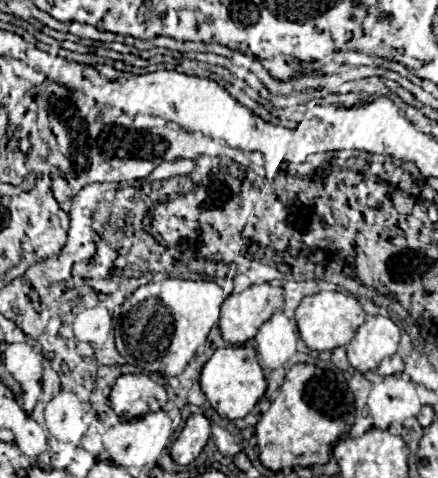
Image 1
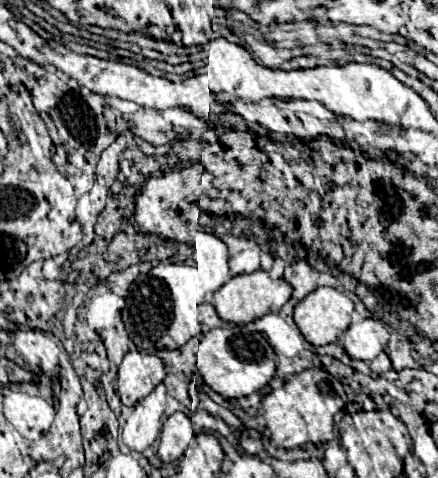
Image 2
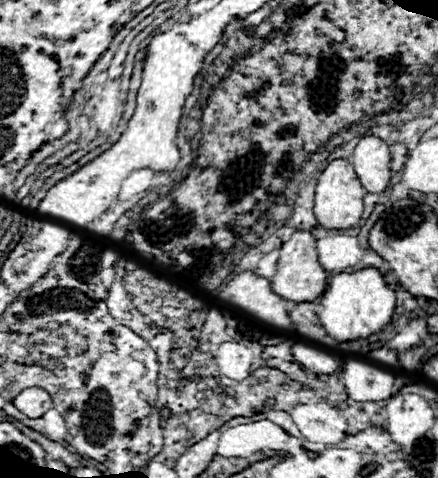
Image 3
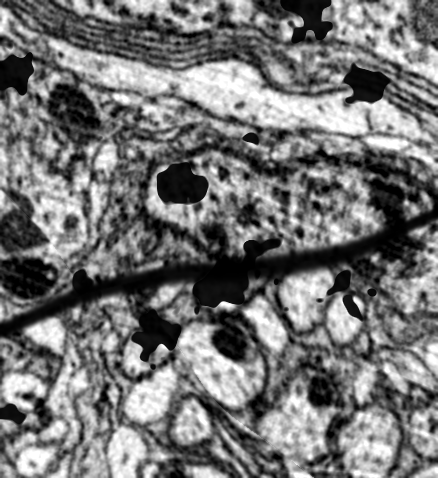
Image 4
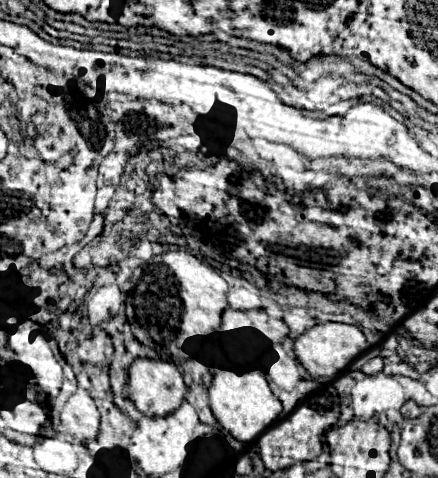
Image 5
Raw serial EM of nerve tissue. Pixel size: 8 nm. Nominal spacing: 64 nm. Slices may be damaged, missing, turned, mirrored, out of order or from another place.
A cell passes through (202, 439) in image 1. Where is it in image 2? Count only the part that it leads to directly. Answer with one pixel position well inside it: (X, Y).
(177, 435)

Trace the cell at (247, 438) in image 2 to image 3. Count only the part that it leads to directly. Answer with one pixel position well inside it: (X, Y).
(437, 323)

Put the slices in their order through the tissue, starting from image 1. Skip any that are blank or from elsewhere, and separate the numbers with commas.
1, 3, 5, 4, 2

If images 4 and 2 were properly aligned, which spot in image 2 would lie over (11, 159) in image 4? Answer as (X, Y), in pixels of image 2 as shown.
(21, 159)

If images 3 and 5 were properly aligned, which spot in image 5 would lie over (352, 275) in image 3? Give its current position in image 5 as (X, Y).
(264, 390)

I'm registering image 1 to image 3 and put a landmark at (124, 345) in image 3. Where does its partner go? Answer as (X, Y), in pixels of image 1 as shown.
(59, 212)

